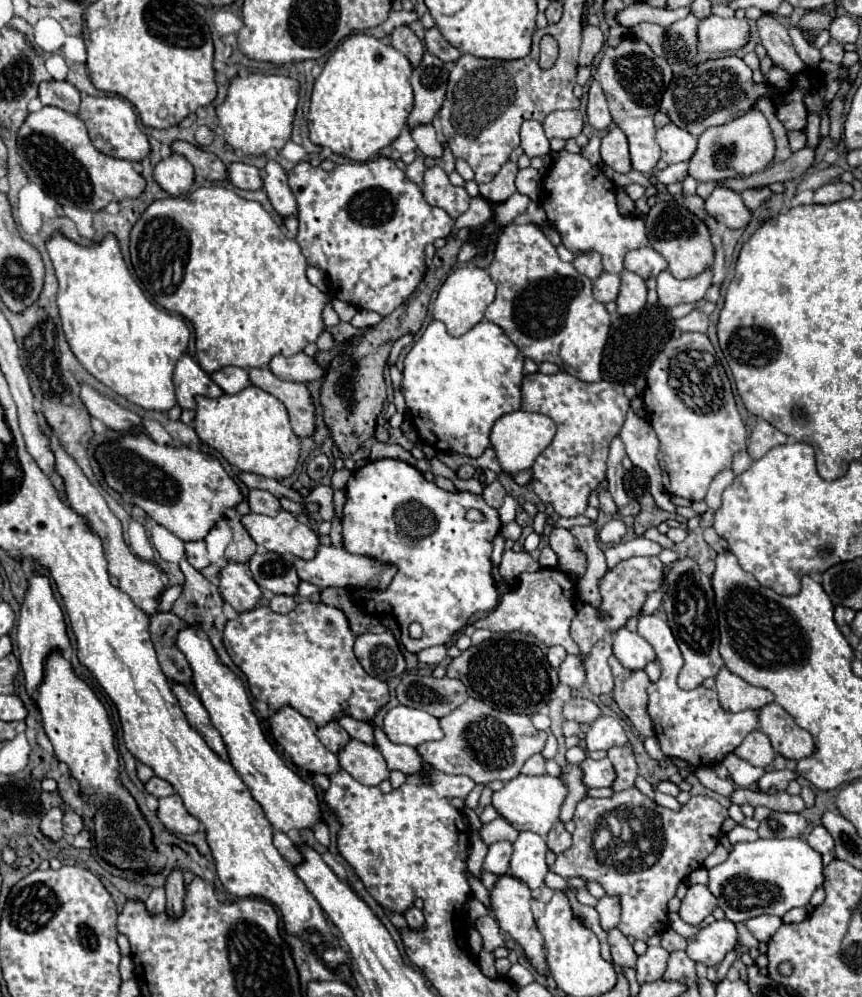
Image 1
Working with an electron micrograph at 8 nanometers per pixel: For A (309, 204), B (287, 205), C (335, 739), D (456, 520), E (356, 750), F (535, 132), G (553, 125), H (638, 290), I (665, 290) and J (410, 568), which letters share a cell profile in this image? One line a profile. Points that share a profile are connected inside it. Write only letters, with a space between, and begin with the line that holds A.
A
B
C
D J
E
F
G
H
I

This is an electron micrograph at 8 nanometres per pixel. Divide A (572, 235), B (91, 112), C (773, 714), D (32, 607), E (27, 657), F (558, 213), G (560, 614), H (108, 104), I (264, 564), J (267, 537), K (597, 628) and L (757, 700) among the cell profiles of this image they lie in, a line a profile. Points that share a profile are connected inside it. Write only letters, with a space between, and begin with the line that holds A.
A F
B H
C
D E
G
I
J
K
L

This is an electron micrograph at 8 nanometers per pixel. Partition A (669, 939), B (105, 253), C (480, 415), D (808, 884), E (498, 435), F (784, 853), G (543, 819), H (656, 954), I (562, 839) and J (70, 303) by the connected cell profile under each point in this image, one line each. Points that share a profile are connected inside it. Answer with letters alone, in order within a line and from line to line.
A
B J
C
D F
E
G
H
I

